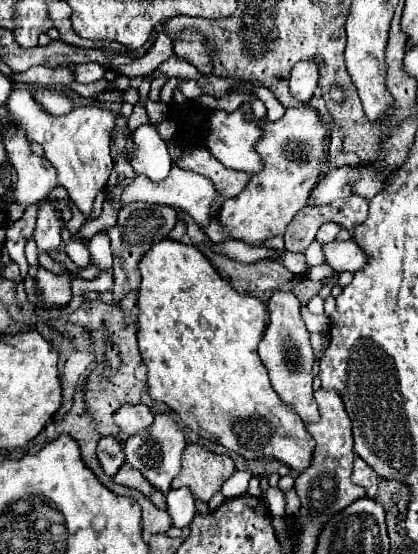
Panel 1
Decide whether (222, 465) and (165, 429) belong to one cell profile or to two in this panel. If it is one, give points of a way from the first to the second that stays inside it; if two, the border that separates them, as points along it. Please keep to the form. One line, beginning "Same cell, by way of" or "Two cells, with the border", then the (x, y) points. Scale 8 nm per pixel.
Two cells, with the border (172, 489), (172, 481), (179, 475), (179, 472), (181, 472), (182, 455), (185, 451), (185, 448), (188, 445)

